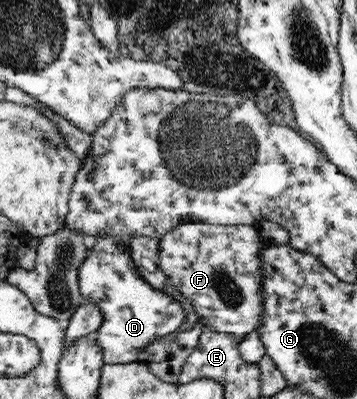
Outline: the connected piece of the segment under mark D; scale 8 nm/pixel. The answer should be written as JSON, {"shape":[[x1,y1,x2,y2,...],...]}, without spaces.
{"shape":[[97,235,90,241,91,254,86,258,78,270,78,289,83,297,94,302,103,315,101,326,96,330,96,343,102,348,103,360,107,364,127,364,137,362,140,352,150,346,156,338,171,335,172,332,183,326,187,319,187,313,182,304,175,297,162,290,156,289,152,284,145,282,137,272,131,259,129,249,124,249,118,243,119,237,115,235]]}

